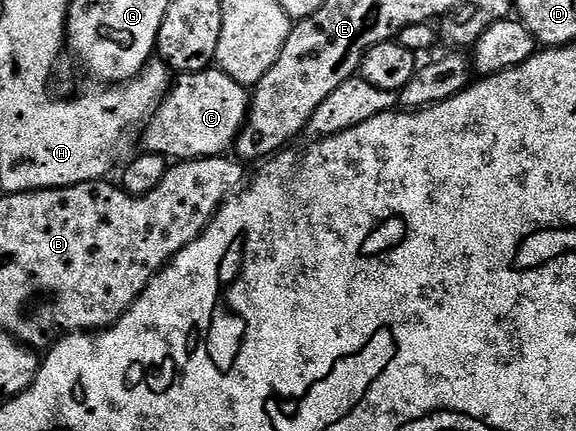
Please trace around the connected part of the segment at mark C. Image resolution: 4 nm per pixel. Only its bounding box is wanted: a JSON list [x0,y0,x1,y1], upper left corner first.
[143,67,249,162]

